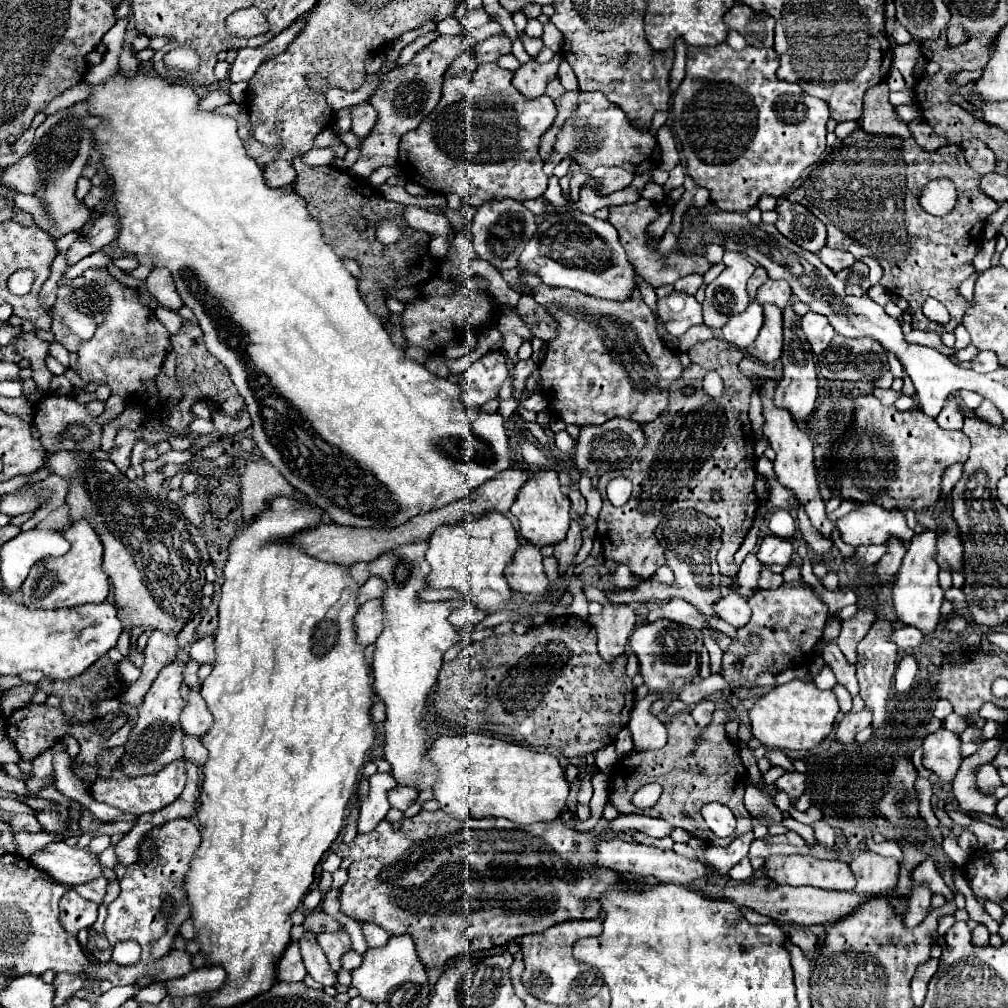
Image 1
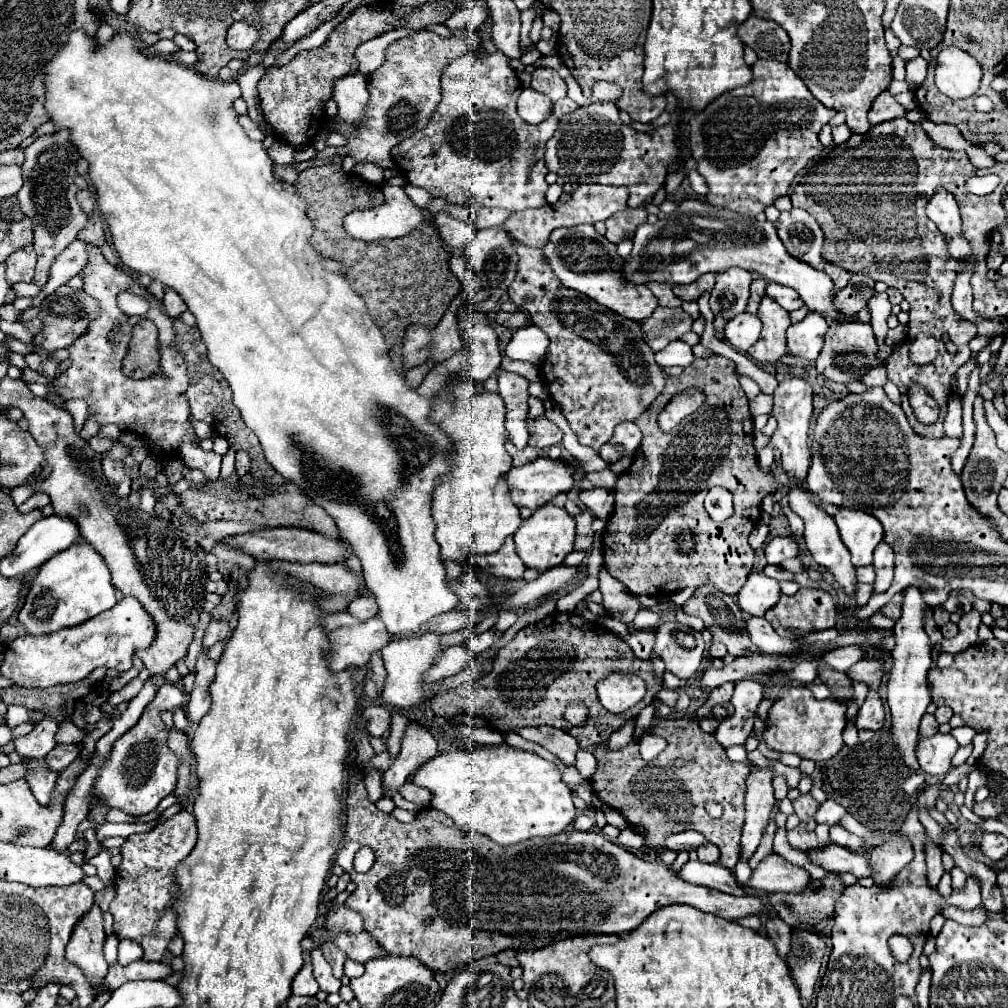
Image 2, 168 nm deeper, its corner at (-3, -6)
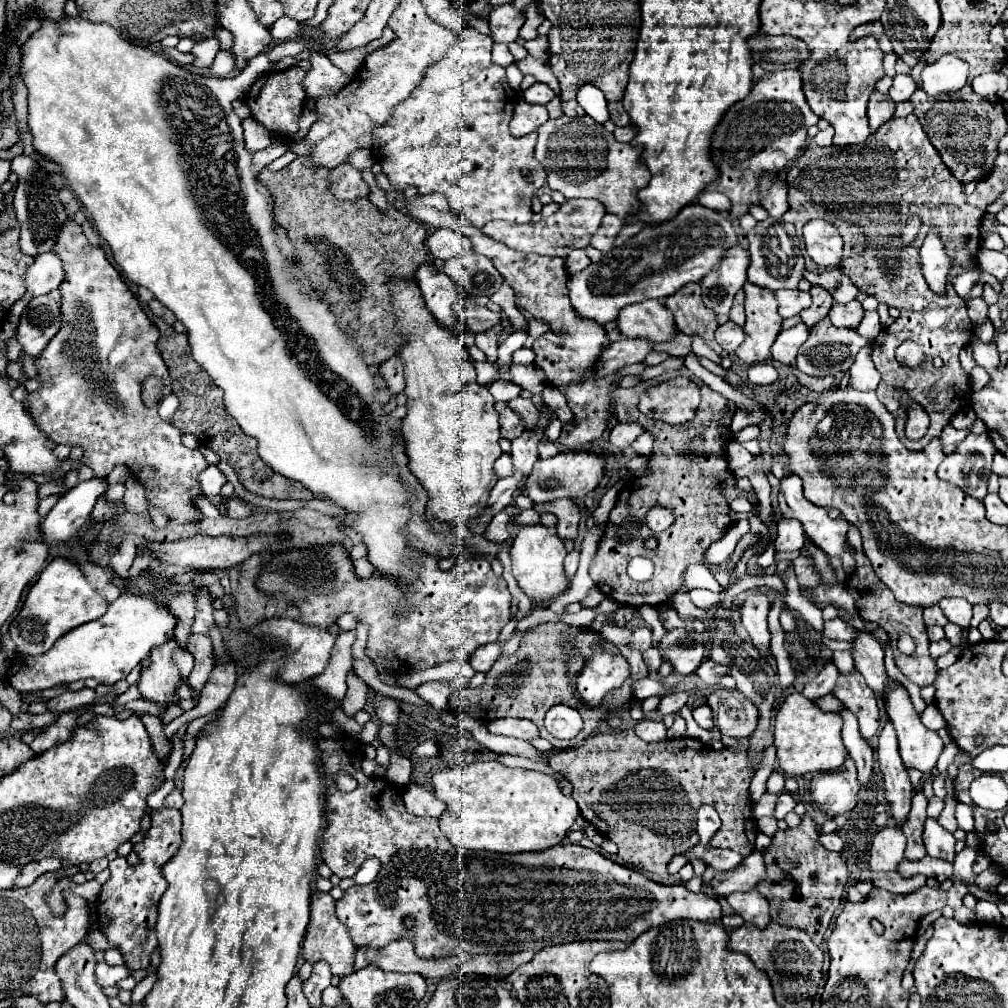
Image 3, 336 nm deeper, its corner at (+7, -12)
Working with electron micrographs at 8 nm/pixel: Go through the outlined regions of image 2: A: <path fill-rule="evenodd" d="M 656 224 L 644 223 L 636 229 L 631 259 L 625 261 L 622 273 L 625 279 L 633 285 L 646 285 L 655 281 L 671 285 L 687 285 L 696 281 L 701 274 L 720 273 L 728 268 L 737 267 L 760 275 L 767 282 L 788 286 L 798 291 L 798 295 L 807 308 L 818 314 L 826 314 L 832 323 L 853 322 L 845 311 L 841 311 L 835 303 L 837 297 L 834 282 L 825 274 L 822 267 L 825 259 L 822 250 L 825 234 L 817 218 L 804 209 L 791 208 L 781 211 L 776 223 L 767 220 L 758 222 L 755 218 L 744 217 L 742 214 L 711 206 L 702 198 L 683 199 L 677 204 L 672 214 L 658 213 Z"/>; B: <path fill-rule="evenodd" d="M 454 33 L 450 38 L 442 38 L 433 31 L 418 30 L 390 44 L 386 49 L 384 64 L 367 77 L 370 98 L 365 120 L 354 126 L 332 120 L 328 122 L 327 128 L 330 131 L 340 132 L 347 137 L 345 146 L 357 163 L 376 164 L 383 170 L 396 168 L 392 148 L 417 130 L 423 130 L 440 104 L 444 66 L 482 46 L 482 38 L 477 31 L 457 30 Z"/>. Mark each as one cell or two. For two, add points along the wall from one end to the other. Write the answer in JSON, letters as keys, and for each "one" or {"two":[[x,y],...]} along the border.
{"A":{"two":[[775,223],[775,231],[779,240],[792,256],[805,261],[813,267],[821,268]]},"B":"one"}

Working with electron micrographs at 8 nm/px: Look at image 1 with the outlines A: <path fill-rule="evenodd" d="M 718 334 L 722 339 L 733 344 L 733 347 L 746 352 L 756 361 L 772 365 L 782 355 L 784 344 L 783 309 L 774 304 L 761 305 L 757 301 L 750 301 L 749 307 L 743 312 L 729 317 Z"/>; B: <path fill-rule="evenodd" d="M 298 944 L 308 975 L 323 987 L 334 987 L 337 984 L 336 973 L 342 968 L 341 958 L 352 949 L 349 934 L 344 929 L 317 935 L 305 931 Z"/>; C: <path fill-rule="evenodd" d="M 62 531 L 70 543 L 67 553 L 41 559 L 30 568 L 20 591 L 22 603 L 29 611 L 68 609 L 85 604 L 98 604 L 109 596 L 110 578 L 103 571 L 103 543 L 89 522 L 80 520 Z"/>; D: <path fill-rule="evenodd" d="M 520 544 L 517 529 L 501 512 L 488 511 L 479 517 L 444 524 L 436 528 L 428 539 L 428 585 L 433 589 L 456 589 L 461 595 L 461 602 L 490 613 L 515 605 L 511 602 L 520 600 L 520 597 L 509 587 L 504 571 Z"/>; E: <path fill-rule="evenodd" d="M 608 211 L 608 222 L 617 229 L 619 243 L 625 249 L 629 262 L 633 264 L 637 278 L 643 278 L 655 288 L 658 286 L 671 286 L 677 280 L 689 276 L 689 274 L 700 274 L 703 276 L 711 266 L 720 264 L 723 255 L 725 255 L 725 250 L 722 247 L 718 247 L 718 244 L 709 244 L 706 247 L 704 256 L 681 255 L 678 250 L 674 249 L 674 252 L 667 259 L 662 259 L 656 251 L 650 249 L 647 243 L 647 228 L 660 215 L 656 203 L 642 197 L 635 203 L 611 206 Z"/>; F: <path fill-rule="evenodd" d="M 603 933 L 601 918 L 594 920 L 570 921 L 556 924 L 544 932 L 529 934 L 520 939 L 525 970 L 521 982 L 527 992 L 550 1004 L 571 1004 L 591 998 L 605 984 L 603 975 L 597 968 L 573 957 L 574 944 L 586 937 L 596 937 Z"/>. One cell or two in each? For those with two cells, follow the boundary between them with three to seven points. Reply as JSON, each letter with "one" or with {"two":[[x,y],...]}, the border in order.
{"A":{"two":[[762,305],[762,324],[758,334],[745,351]]},"B":{"two":[[316,935],[316,941],[328,964],[336,972]]},"C":"one","D":"one","E":"one","F":"one"}

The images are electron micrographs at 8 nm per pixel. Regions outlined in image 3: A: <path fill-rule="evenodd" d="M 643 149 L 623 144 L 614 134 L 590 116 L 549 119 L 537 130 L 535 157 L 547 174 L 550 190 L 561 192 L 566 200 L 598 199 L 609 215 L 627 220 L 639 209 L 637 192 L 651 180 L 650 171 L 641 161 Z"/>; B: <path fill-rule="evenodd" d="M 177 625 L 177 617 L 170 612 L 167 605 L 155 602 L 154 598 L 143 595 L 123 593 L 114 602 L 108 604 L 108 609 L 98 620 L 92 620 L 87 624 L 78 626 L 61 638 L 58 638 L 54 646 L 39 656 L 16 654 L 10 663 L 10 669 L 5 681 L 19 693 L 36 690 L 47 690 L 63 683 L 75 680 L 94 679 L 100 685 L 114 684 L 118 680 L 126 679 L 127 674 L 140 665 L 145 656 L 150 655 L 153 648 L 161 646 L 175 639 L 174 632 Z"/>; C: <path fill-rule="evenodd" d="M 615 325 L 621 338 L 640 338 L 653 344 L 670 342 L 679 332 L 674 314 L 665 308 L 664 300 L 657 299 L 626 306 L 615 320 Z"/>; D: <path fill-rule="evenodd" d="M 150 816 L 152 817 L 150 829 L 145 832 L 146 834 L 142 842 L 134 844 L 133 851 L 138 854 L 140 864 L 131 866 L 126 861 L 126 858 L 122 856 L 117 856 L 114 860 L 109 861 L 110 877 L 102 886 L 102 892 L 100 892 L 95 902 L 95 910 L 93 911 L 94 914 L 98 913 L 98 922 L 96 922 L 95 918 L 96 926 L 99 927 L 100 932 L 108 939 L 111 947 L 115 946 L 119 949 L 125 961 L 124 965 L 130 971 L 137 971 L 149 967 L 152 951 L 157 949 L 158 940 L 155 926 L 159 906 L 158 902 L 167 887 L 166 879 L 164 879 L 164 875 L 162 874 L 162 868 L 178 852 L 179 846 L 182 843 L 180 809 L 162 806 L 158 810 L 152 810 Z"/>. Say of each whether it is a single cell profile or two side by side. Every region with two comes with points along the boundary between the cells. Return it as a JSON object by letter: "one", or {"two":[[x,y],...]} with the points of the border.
{"A":"one","B":"one","C":"one","D":"one"}

